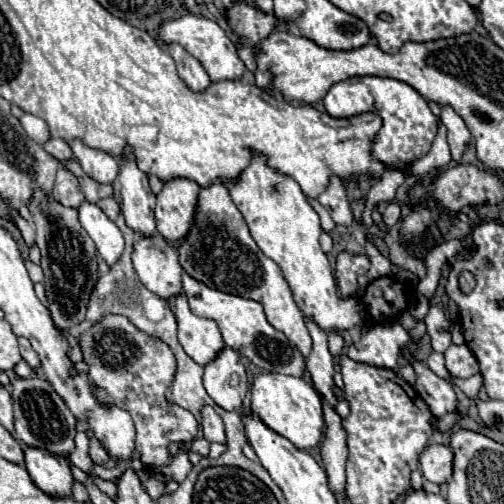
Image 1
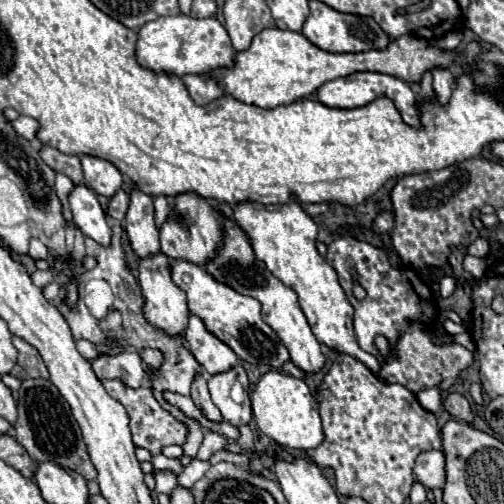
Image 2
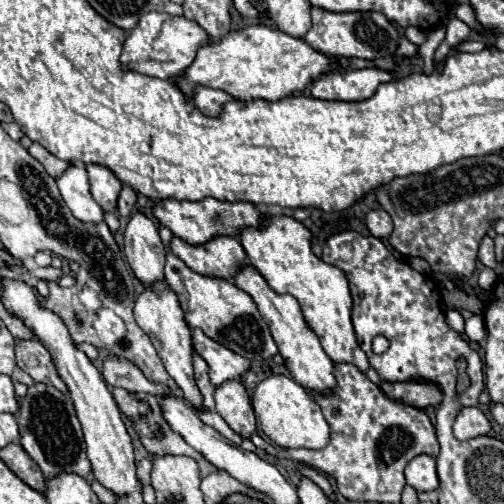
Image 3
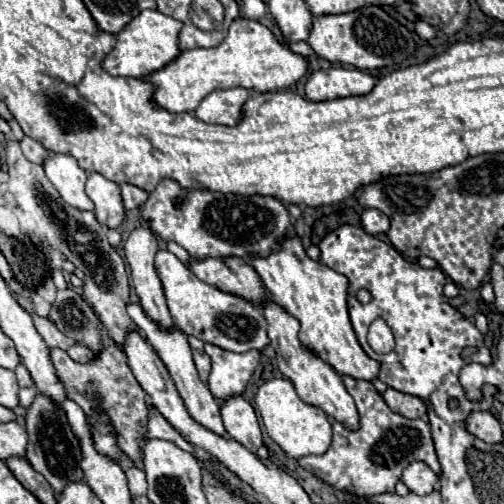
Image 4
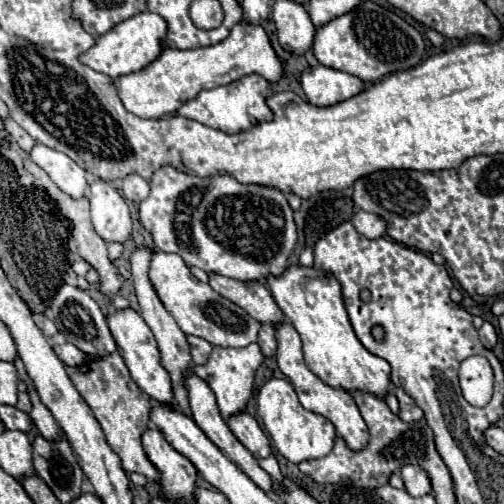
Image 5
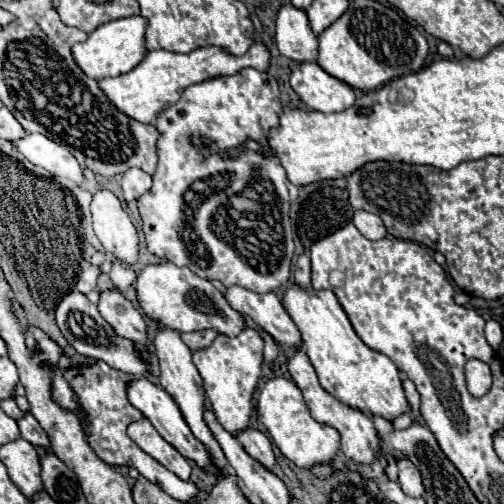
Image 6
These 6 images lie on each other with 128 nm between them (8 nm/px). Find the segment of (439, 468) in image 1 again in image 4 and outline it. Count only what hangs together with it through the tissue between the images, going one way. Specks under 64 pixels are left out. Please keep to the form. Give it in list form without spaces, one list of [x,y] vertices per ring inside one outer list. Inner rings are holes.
[[[412,462],[402,474],[402,482],[408,486],[410,492],[424,496],[424,494],[430,494],[434,490],[438,476],[424,462]]]

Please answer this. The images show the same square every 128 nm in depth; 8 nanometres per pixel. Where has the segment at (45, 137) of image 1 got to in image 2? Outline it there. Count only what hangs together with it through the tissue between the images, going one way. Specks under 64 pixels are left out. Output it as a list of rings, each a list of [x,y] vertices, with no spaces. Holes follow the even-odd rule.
[[[18,116],[18,120],[12,122],[12,126],[14,126],[16,132],[20,132],[20,136],[24,136],[26,140],[36,138],[38,128],[40,128],[40,124],[38,124],[34,118],[30,118],[30,116]]]

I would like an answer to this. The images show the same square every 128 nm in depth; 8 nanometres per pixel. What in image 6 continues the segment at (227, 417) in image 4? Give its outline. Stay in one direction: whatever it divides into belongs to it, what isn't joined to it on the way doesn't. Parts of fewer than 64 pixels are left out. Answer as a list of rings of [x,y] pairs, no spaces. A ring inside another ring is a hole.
[[[246,428],[246,430],[240,430],[236,434],[236,438],[244,446],[244,450],[252,458],[256,458],[262,466],[266,466],[266,468],[274,466],[274,452],[272,452],[272,444],[266,438],[266,434],[262,434],[256,428]]]

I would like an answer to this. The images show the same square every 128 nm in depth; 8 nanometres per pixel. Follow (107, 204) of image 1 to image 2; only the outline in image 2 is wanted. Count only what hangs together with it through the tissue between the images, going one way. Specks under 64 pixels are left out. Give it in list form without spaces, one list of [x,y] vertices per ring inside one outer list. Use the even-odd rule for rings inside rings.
[[[118,190],[118,192],[110,198],[108,210],[110,210],[110,218],[114,218],[114,220],[122,220],[124,214],[126,214],[126,210],[128,210],[128,192]]]

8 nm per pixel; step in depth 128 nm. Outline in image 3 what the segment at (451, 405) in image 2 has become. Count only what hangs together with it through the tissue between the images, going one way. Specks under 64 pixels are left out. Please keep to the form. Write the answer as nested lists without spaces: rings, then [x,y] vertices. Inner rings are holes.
[[[462,408],[462,412],[454,422],[454,436],[458,440],[470,440],[470,438],[488,434],[490,428],[492,424],[478,408]]]

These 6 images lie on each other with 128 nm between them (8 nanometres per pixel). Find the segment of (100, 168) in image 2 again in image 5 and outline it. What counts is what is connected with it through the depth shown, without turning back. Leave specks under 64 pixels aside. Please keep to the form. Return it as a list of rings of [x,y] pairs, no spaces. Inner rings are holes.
[[[104,180],[90,184],[90,212],[94,230],[106,242],[126,242],[132,232],[130,210],[120,192]]]

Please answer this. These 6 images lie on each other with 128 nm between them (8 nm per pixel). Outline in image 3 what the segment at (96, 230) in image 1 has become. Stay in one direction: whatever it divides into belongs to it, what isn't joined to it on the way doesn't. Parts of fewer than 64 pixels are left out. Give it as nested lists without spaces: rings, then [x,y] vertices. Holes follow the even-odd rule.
[[[84,164],[72,166],[64,172],[64,176],[60,176],[58,180],[58,188],[60,194],[66,202],[66,206],[72,210],[72,214],[90,226],[96,226],[104,220],[104,212],[102,208],[96,204],[92,192],[90,192],[90,184],[88,184],[88,176],[86,176],[86,168]]]

